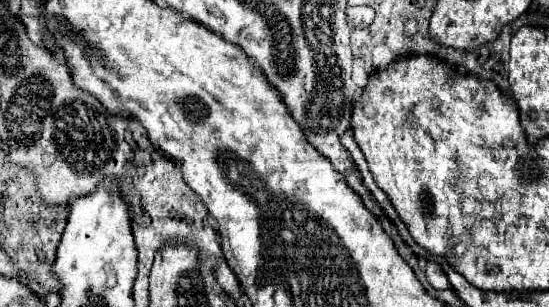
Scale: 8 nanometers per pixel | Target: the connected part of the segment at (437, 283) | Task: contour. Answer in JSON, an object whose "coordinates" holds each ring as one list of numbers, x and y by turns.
{"coordinates":[[434,261,426,263,426,279,428,283,436,289,436,291,444,291,444,289,450,289,450,283,448,283,448,277,446,273,442,271,442,267]]}

